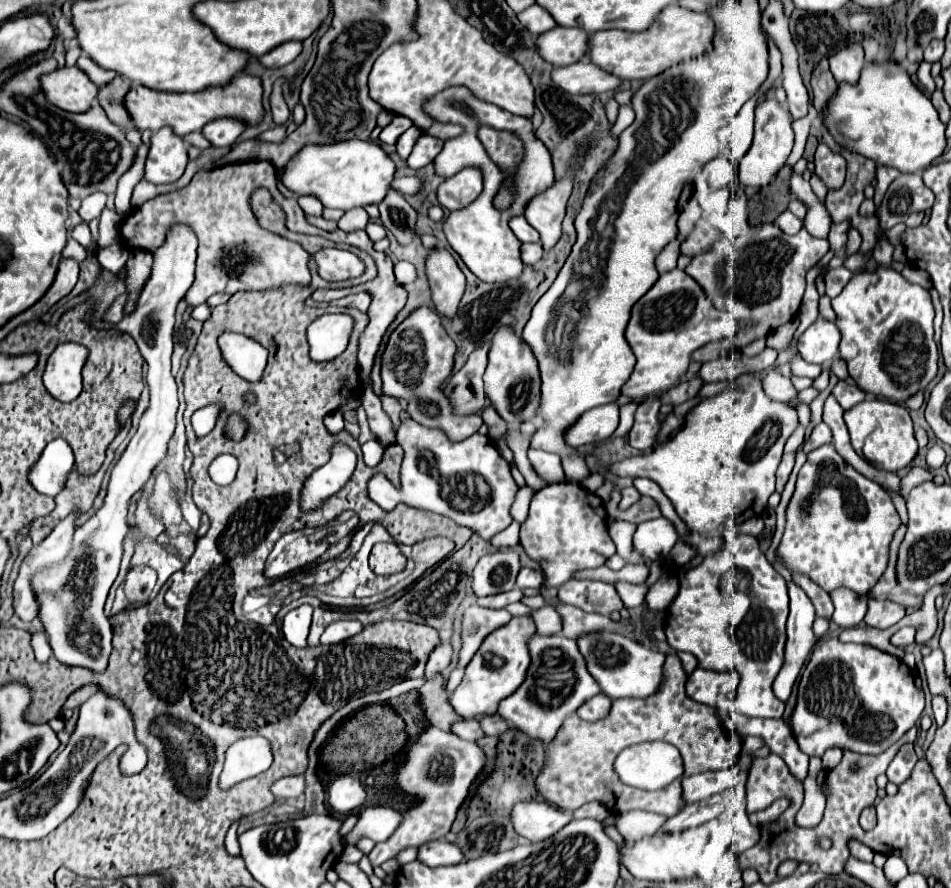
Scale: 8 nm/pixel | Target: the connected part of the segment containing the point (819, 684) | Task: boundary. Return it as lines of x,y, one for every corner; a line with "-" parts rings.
822,639
814,647
810,661
802,671
796,707
790,715
790,729
806,755
822,757
830,747
850,749
864,755
880,755
880,751
886,751
916,725
924,705
924,691
914,685
910,667
894,655
888,655
872,645

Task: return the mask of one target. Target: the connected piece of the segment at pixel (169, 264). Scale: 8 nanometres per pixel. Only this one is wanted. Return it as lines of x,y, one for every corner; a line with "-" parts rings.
172,227
166,243
154,253
152,275
142,289
138,307
132,315
124,317
116,329
128,333
138,343
142,357
148,363
148,387
150,387
150,407
140,419
140,427
126,447
124,455
112,469
108,495
102,509
80,525
74,533
74,547
66,563
42,573
36,581
36,595
40,599
40,619
46,633
50,635
50,647
54,657
66,665
86,667
90,671
106,671
108,657
112,653
112,625
104,615
104,603
108,591
118,577
118,567
122,559
122,539
128,531
126,511
130,499
144,487
154,469
164,461
168,443
176,427
176,381
170,373
170,355
174,347
174,311
178,301
186,295
194,281
194,261
196,261
196,235
188,227

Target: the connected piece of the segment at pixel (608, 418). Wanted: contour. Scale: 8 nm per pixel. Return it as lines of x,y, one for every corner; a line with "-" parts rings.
608,403
586,411
574,425
564,431
564,439
570,447
602,441
610,437
618,427
618,405

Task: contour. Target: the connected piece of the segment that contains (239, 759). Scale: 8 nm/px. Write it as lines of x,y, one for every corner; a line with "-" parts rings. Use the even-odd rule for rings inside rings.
244,737
226,751
226,765
220,773
220,789
228,791
244,779
264,773
272,765
272,749
264,737

